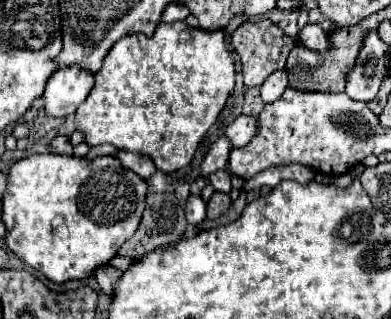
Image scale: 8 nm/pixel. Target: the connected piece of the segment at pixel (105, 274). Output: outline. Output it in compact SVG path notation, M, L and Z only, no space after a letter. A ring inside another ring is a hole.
M109 264L95 270L95 278L97 278L101 290L103 290L107 296L113 296L113 292L115 292L115 282L121 278L121 274L123 274L123 272L121 272L119 268L113 268L113 266L109 266Z

